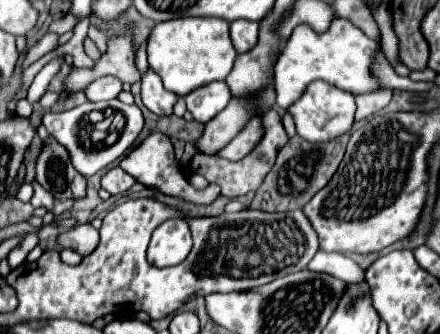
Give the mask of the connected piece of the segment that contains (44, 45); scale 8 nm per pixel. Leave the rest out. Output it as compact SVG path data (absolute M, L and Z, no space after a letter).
M46 34L34 48L30 48L28 54L26 54L26 60L24 60L24 68L26 68L28 64L36 62L38 58L42 58L44 54L56 50L56 46L58 46L58 38L60 38L58 34Z

